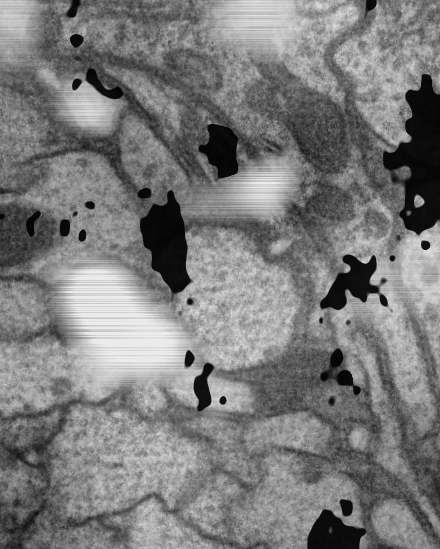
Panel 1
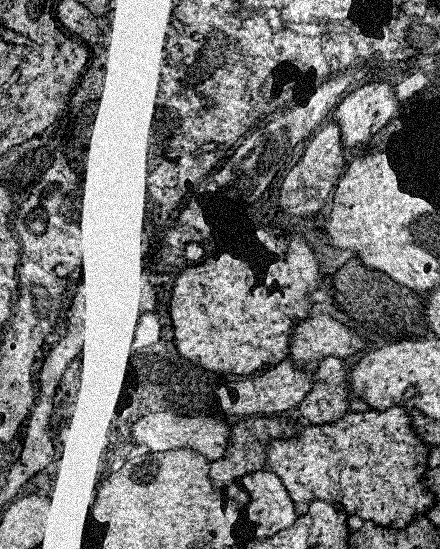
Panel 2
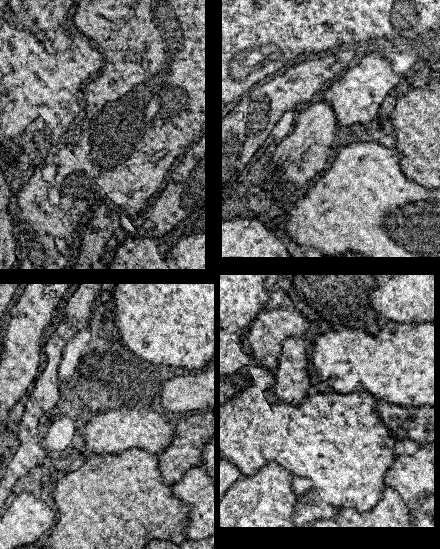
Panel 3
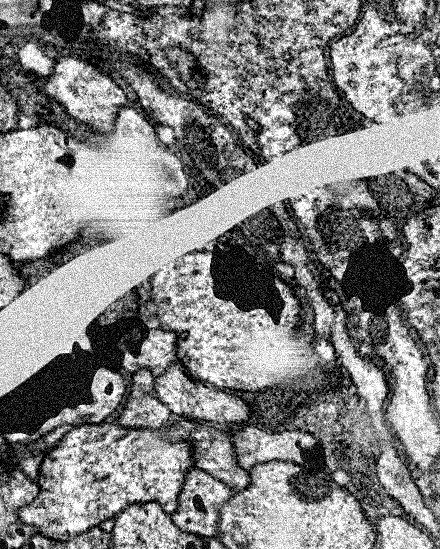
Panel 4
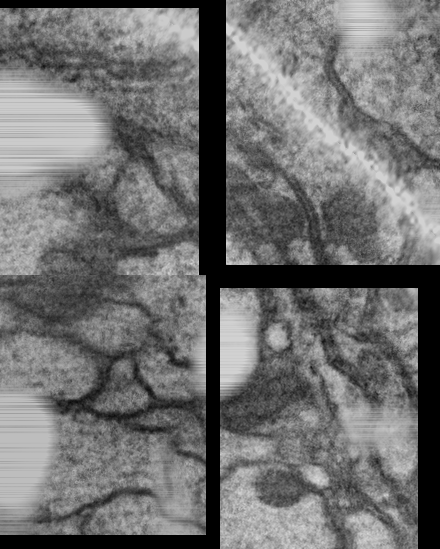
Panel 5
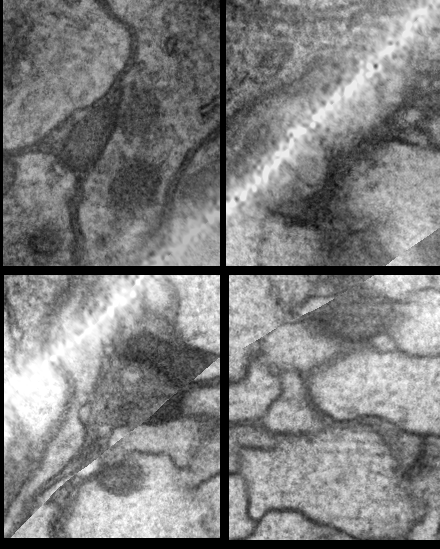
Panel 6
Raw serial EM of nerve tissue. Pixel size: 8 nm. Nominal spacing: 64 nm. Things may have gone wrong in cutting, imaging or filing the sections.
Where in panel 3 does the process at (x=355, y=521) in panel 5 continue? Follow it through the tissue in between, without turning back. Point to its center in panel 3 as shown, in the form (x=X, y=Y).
(x=29, y=518)

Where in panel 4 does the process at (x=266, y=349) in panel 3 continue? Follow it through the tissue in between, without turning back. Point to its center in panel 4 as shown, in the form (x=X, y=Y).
(x=149, y=349)

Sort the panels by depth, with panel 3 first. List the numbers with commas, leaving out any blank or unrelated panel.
3, 1, 2, 4, 6, 5

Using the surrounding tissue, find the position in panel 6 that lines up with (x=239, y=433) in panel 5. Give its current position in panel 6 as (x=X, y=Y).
(x=165, y=422)

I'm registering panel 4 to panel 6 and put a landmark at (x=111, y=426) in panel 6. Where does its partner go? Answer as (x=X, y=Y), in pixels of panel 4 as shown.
(x=349, y=461)

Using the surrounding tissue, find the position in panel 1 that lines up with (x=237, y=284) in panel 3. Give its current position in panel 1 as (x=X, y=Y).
(x=205, y=293)

